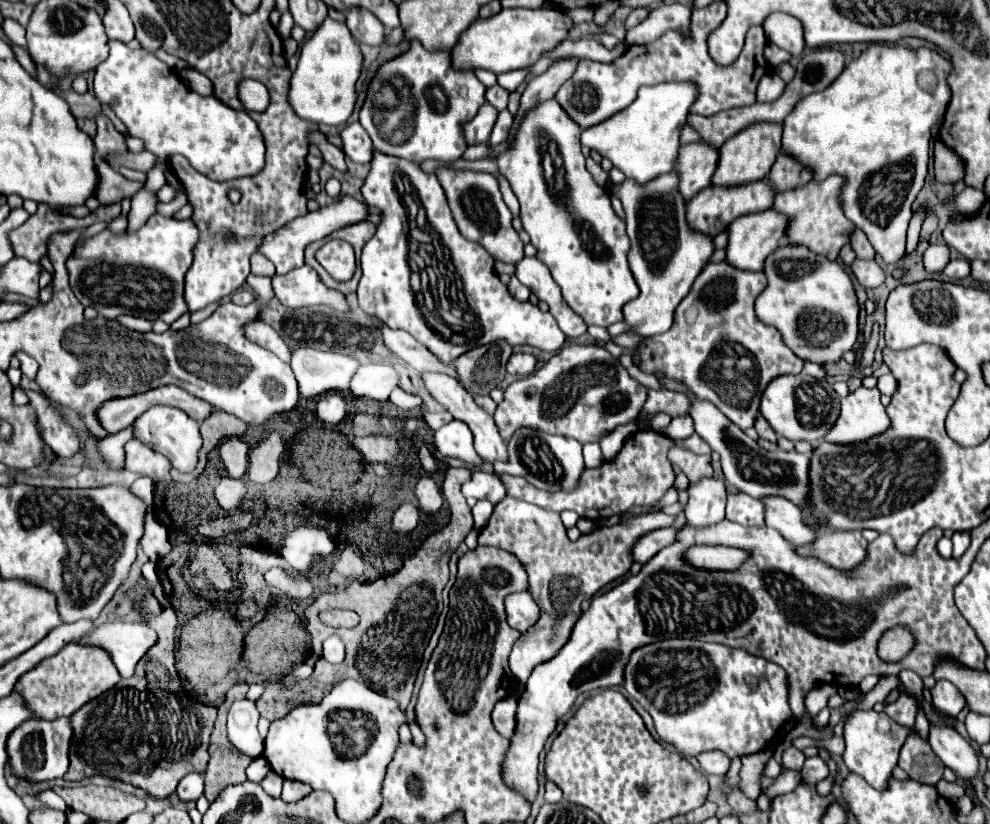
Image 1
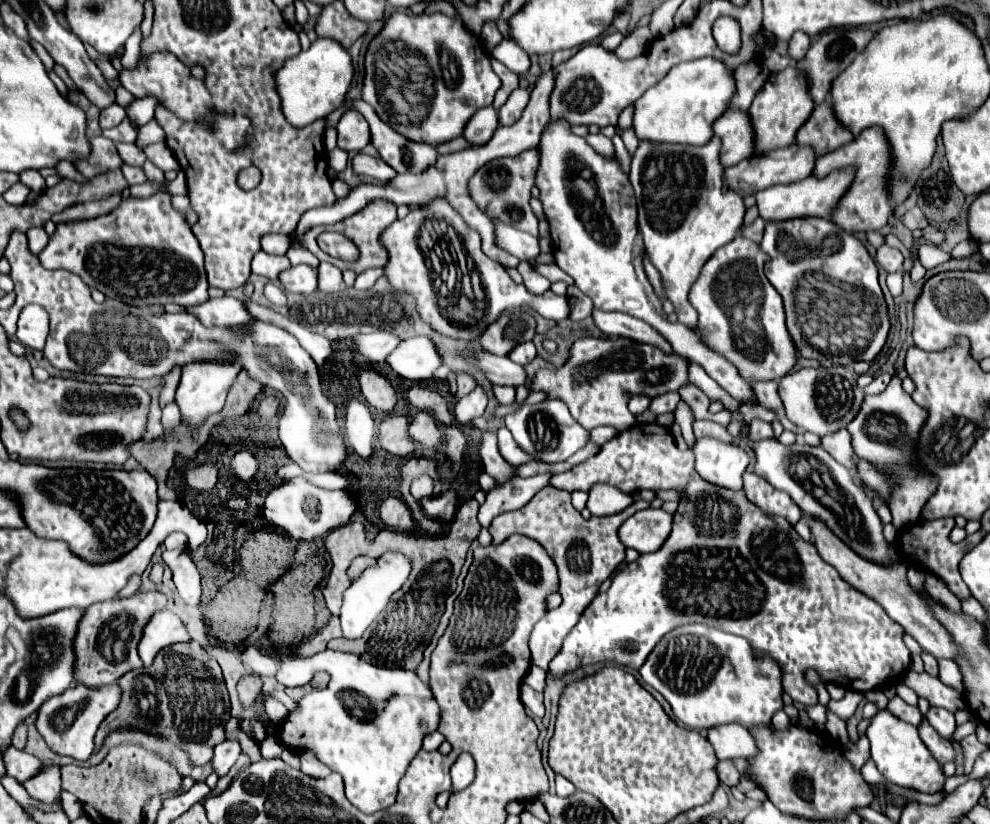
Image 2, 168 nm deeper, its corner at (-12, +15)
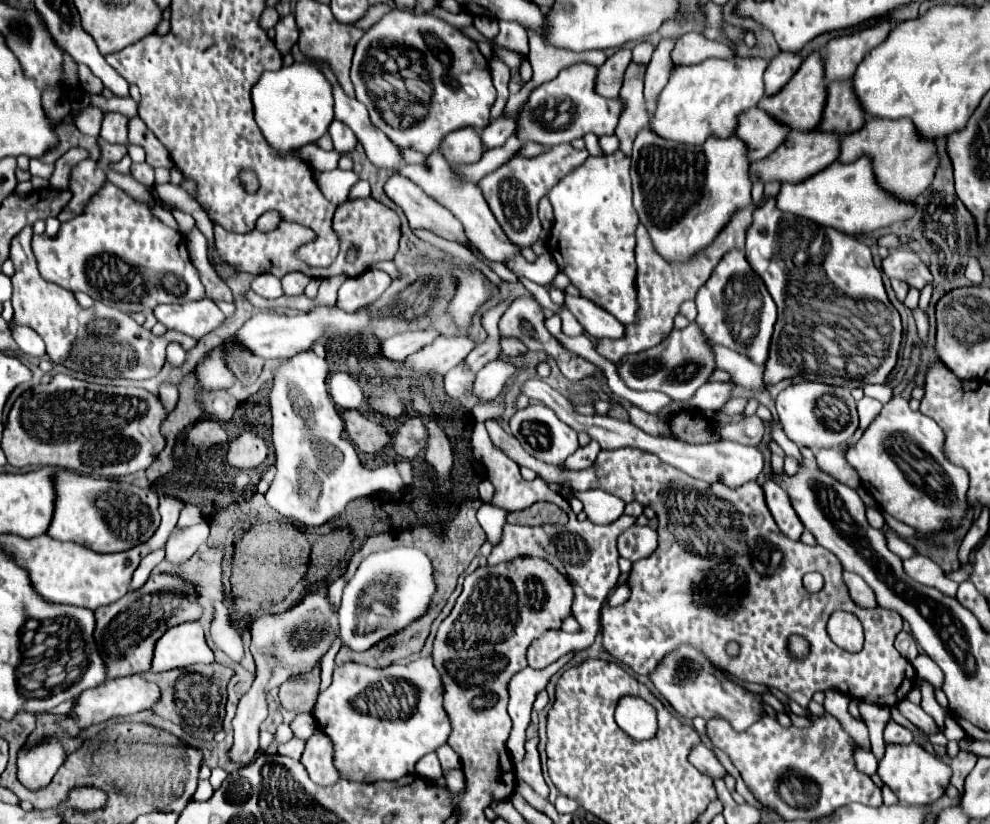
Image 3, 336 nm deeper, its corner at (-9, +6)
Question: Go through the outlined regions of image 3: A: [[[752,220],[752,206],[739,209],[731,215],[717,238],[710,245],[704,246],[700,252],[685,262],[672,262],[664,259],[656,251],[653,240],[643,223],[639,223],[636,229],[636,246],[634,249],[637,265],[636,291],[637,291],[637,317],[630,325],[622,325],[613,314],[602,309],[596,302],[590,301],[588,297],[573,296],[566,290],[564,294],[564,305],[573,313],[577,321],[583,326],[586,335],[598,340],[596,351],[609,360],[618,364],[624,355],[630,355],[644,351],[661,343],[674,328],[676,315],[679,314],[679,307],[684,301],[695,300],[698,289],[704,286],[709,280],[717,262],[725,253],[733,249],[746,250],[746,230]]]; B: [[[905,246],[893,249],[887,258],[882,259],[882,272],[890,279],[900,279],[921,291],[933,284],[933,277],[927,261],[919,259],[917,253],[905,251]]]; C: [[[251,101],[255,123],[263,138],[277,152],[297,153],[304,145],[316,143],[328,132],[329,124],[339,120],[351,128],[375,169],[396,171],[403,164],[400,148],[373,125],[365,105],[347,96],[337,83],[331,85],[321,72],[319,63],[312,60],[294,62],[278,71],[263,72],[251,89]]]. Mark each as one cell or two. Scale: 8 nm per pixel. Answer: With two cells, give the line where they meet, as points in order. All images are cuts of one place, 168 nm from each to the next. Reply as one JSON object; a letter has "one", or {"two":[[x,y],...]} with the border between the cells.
{"A":{"two":[[624,325],[624,333],[619,338],[605,337],[597,339]]},"B":"one","C":{"two":[[332,85],[332,114],[334,119]]}}

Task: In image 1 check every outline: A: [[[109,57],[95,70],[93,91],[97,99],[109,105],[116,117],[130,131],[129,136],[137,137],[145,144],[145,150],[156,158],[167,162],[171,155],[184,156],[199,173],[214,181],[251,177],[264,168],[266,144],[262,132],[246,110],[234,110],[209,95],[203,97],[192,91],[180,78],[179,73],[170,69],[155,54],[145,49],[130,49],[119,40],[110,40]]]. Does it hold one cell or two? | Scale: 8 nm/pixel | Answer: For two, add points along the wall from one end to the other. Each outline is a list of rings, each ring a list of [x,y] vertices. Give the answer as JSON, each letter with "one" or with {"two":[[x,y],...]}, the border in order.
{"A":"one"}

